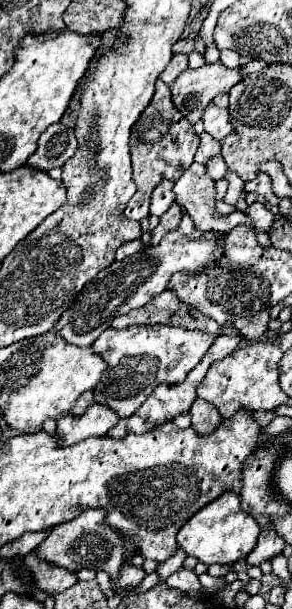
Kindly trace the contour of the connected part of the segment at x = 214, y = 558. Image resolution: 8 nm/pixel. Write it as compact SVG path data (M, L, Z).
M233 492L221 494L217 500L209 502L201 512L197 512L177 534L179 546L187 556L195 556L199 562L211 564L233 564L245 558L257 544L261 528L259 524L241 508L241 500Z

